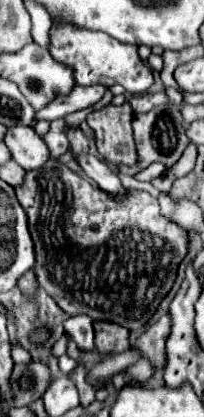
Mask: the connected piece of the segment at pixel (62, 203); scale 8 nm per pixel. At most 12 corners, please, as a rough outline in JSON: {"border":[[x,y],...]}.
{"border":[[50,159],[16,195],[40,287],[142,329],[188,233]]}

